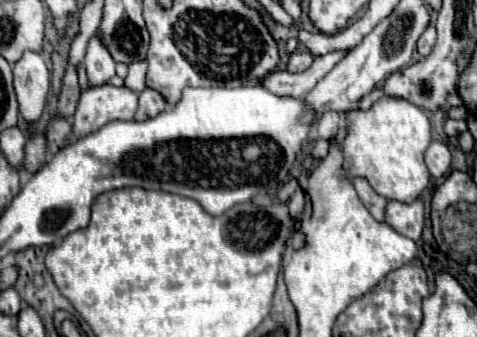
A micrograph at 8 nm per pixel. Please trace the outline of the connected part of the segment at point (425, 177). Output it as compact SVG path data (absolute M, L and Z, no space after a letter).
M383 96L369 110L345 112L347 136L343 140L345 170L353 176L365 176L373 190L387 200L413 202L429 184L429 170L423 162L423 154L431 144L431 124L421 108L415 104Z

